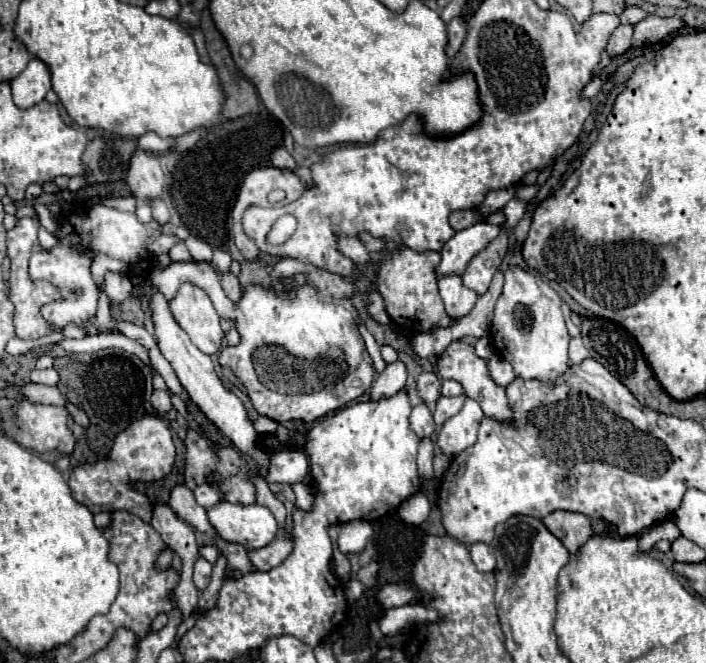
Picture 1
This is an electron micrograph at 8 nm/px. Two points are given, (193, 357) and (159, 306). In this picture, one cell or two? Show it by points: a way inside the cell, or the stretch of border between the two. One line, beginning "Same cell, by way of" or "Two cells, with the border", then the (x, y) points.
Same cell, by way of (188, 360)

